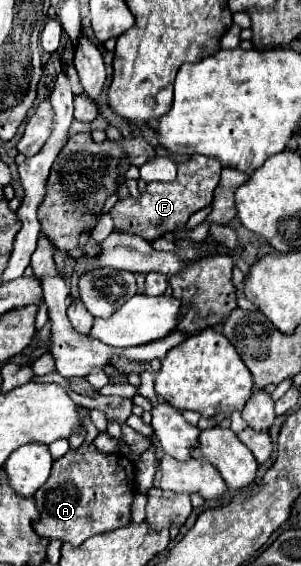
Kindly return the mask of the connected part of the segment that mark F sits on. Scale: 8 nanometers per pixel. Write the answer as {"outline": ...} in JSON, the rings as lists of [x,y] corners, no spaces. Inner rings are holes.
{"outline":[[[193,155],[187,161],[179,163],[175,181],[149,183],[147,195],[141,195],[139,199],[129,197],[129,199],[117,203],[111,209],[113,223],[117,229],[133,231],[133,233],[141,235],[143,239],[153,241],[153,239],[161,237],[163,233],[167,233],[179,225],[185,225],[185,221],[189,219],[191,213],[195,213],[211,203],[213,189],[217,187],[217,181],[219,181],[219,173],[221,173],[221,163],[217,159]]]}

